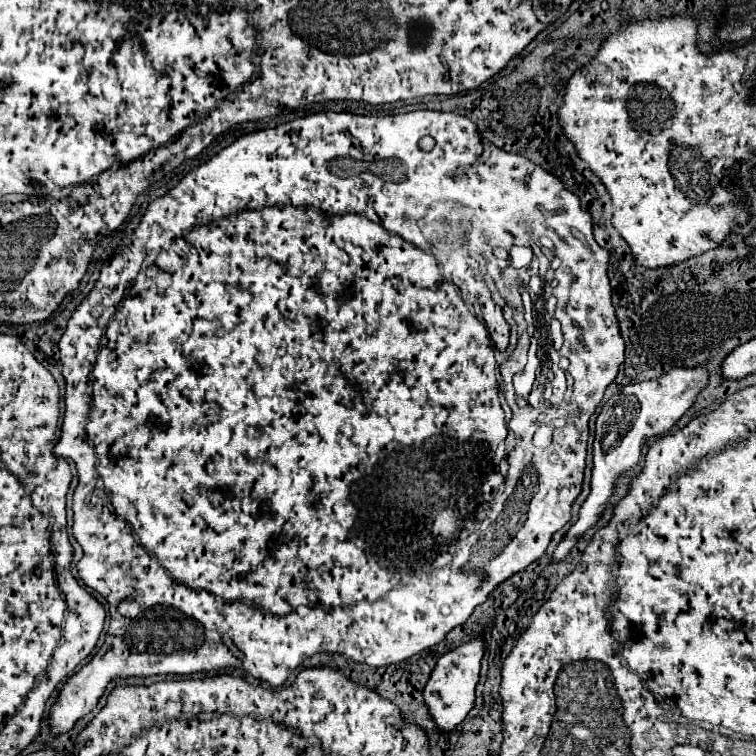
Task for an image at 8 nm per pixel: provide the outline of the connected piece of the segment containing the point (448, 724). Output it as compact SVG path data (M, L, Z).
M476 638L468 644L462 644L454 650L450 650L448 654L444 654L438 660L436 668L432 670L430 680L424 686L422 696L424 696L426 710L430 712L434 724L438 726L440 732L446 734L446 732L454 730L468 716L468 712L472 710L474 698L476 698L474 690L476 690L476 684L478 684L482 654L484 654L484 642L480 638Z

